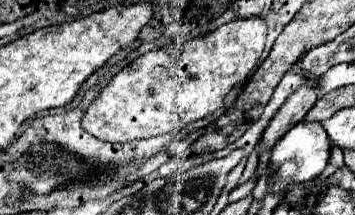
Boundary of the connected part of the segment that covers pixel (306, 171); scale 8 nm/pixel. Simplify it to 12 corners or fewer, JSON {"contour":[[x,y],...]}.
{"contour":[[320,124],[292,126],[272,148],[270,190],[318,178],[332,142]]}

